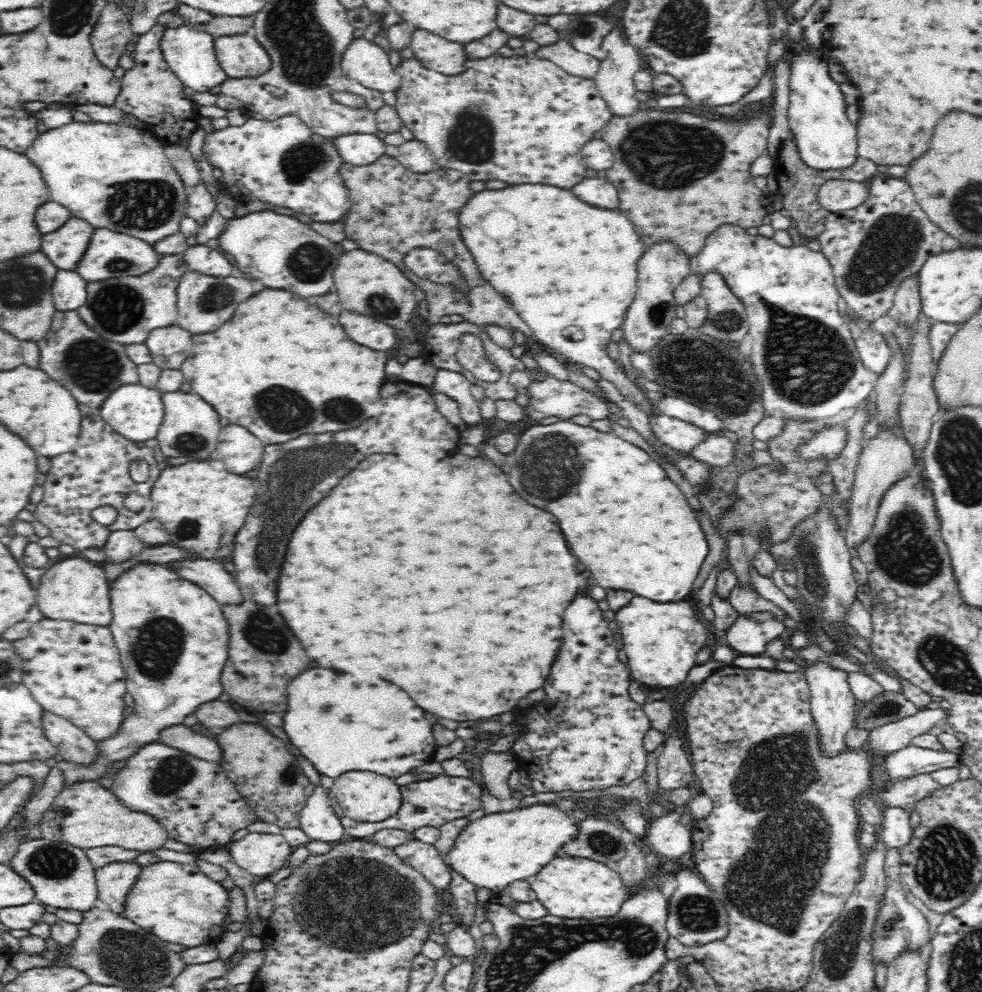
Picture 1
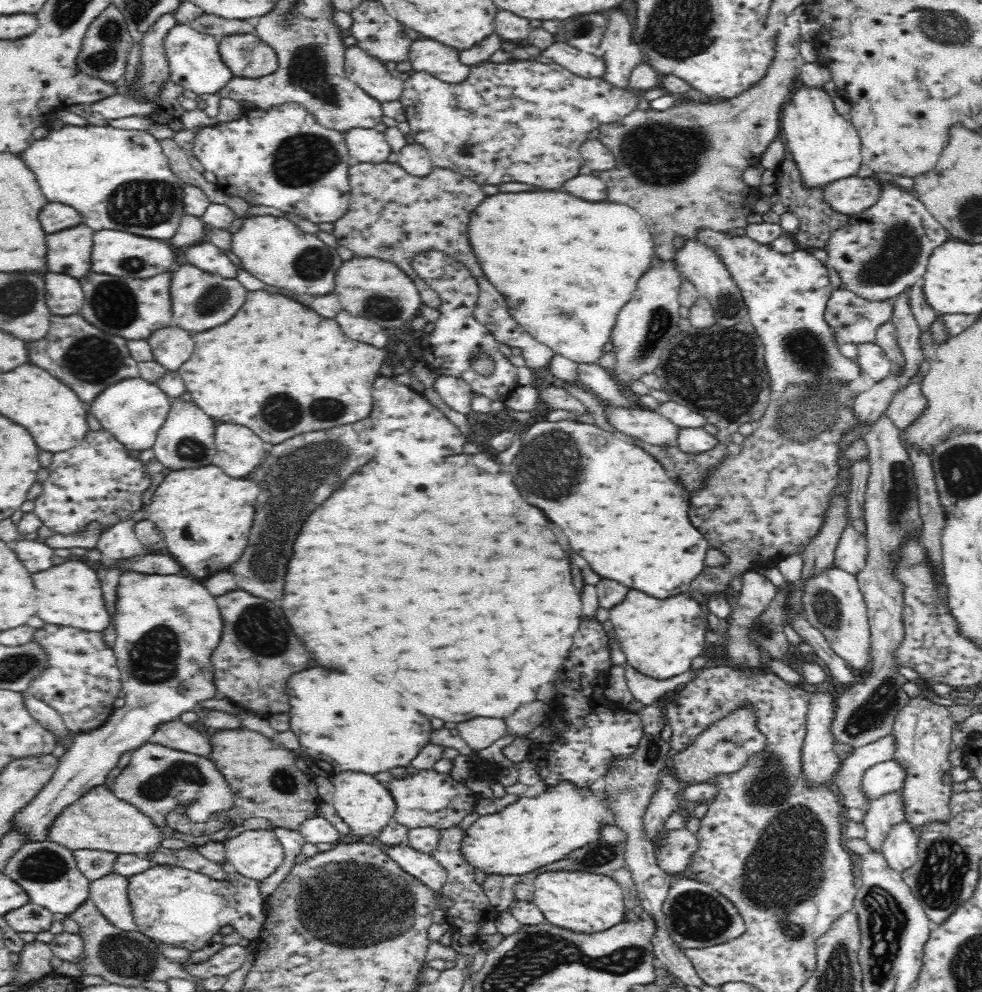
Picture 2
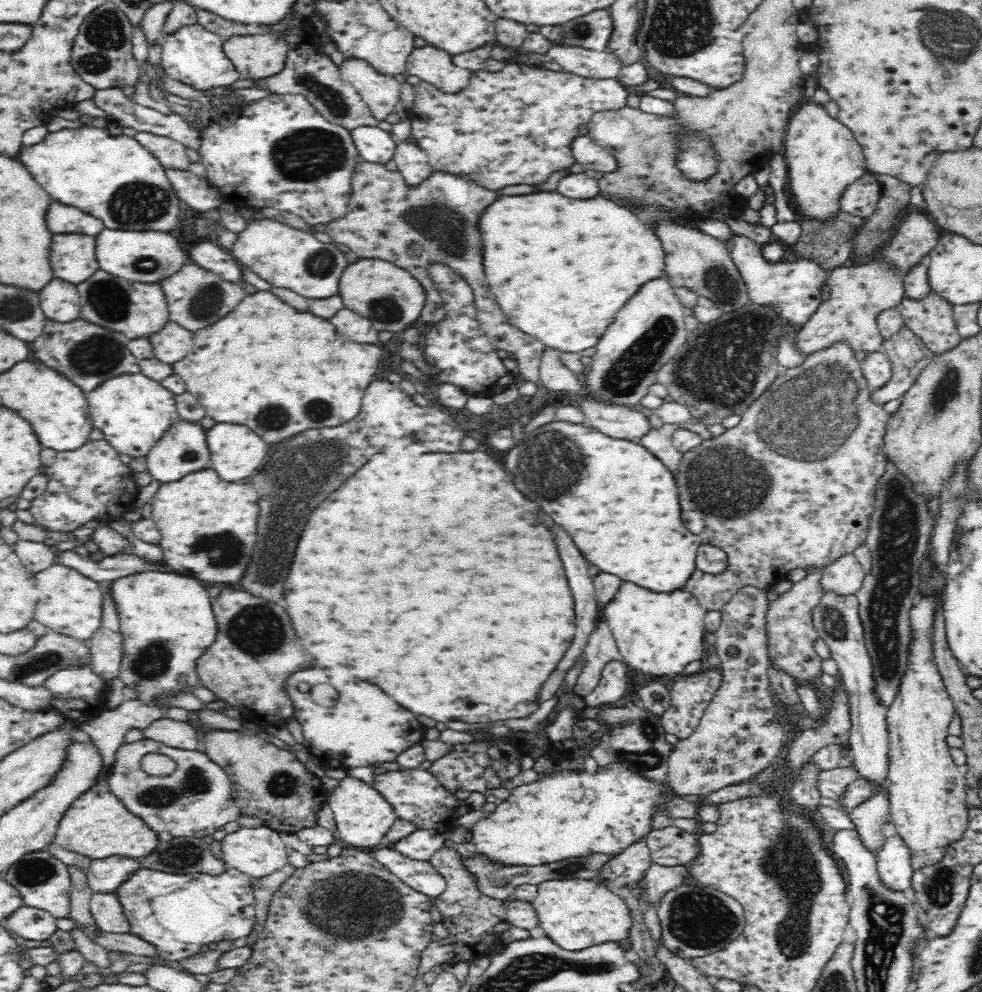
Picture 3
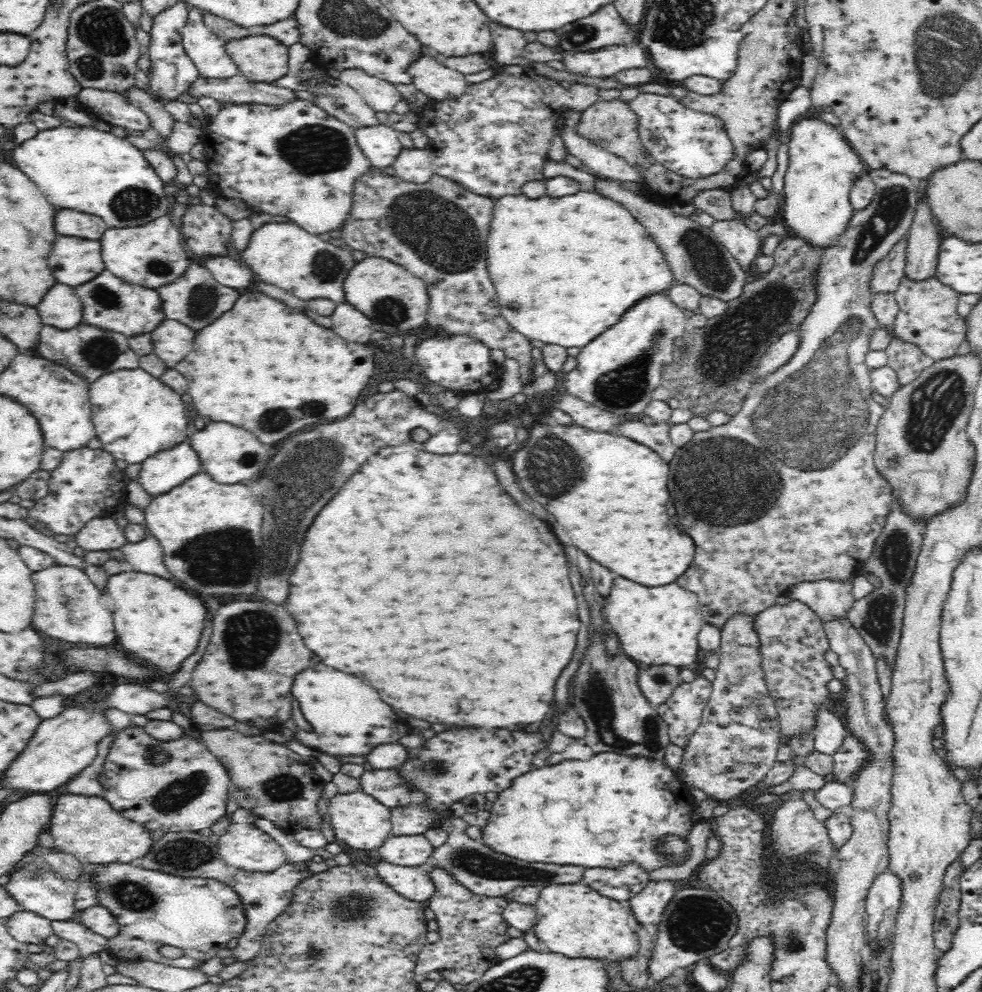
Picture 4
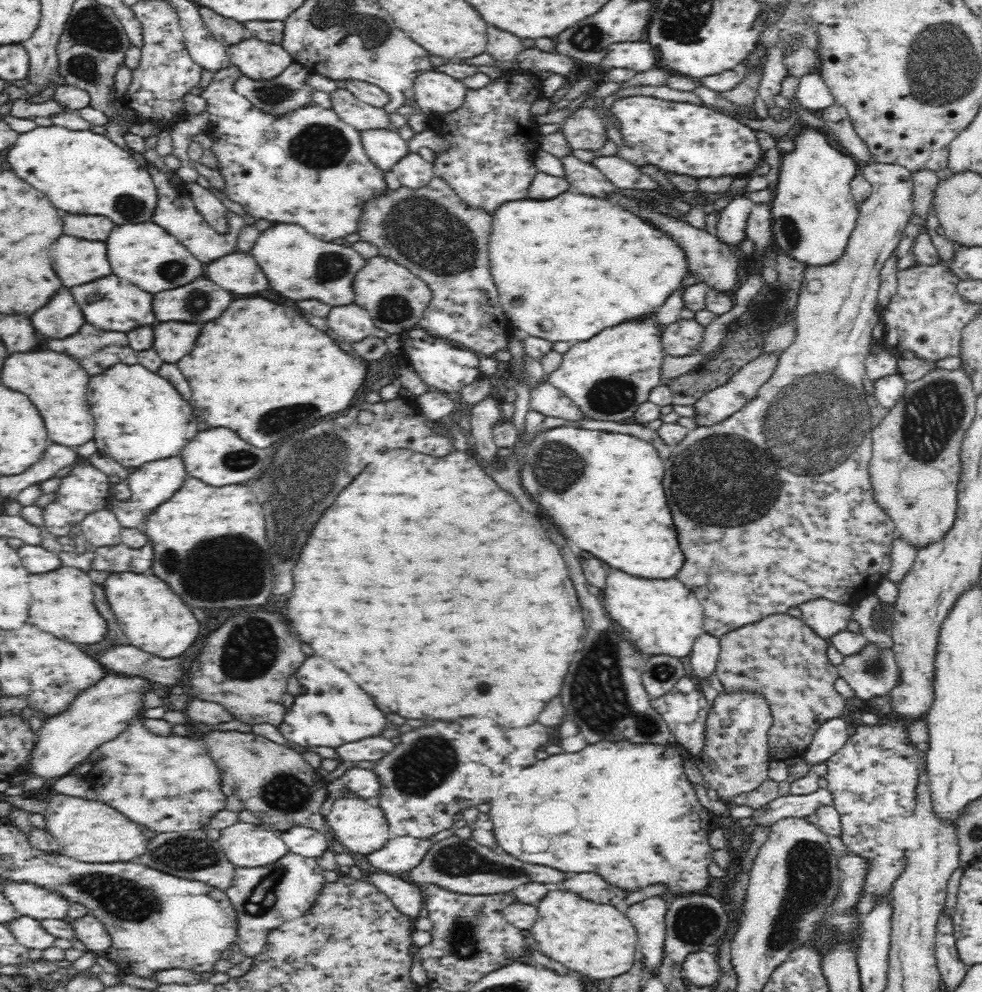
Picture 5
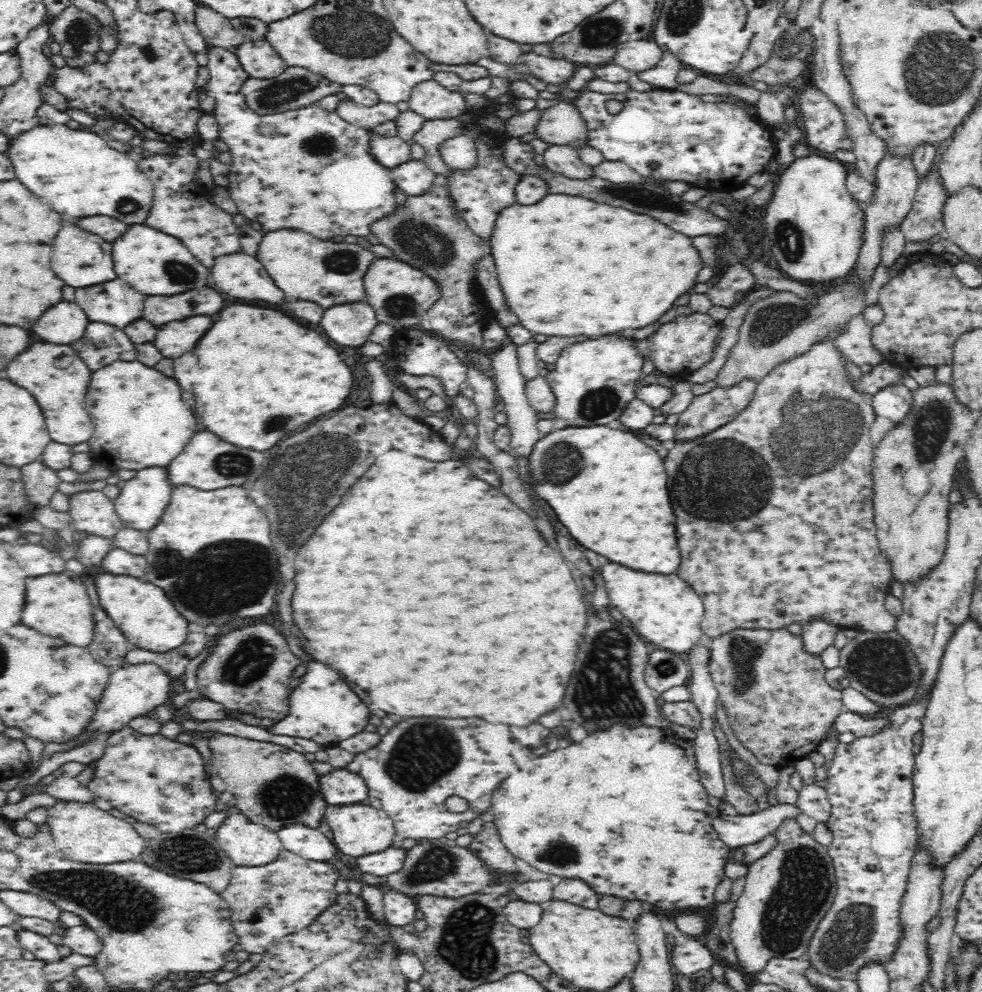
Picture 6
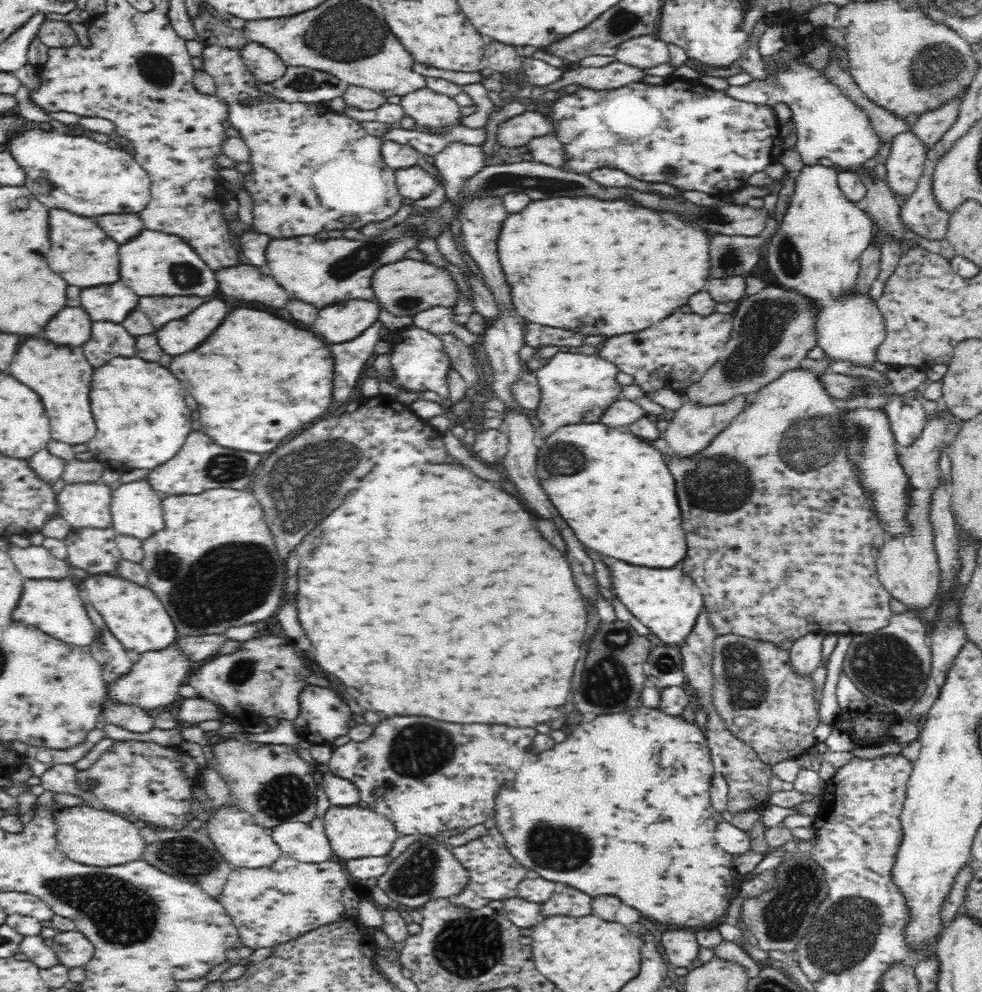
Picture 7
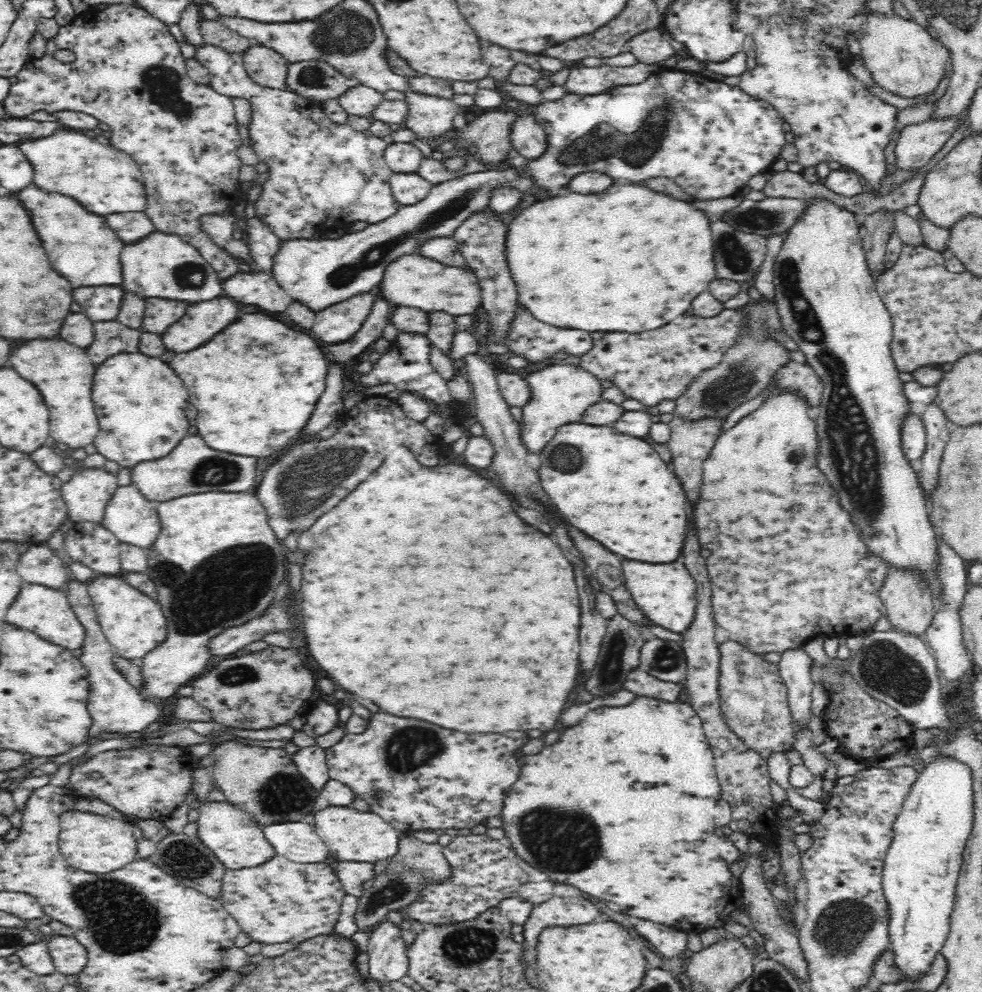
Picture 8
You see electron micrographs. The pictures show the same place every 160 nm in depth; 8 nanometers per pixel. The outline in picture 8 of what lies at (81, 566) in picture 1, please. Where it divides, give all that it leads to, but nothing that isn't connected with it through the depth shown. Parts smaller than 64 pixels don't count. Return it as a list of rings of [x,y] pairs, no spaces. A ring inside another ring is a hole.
[[[24,584],[18,598],[14,600],[14,604],[6,612],[8,614],[6,622],[12,624],[12,626],[29,630],[46,640],[46,642],[50,642],[50,644],[59,646],[62,649],[71,651],[80,648],[84,638],[84,629],[78,619],[75,618],[64,594],[64,590]]]

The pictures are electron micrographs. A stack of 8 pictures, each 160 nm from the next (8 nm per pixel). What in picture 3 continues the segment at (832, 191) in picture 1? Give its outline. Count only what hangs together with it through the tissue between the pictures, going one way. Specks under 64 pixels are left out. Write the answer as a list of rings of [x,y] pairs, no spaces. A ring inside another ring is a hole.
[[[867,172],[856,182],[846,186],[840,198],[840,208],[844,213],[854,217],[870,217],[870,214],[874,214],[880,193],[878,179],[871,172]]]

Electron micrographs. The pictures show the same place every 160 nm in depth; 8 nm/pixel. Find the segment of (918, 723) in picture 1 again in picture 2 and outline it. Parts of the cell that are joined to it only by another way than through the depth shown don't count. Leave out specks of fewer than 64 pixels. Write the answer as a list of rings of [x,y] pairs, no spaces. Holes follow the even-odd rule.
[[[886,735],[876,742],[854,749],[850,756],[841,760],[838,770],[832,775],[831,784],[844,808],[864,808],[868,802],[862,792],[862,775],[886,760],[893,753],[893,738]]]

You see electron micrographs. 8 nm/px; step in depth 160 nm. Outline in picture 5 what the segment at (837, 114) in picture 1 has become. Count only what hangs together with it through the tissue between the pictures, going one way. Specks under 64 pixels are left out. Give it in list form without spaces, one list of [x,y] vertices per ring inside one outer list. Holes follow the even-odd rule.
[[[802,125],[792,140],[795,142],[795,148],[789,153],[782,154],[781,166],[774,186],[775,196],[770,202],[773,248],[807,268],[821,269],[842,260],[842,256],[846,254],[850,235],[856,228],[859,202],[853,197],[849,184],[854,175],[860,173],[860,166],[840,147],[832,144],[823,131]]]

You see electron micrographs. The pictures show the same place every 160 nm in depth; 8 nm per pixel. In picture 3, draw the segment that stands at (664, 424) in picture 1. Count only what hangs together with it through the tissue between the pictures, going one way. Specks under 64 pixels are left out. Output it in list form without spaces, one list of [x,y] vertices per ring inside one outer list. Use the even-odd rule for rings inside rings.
[[[586,395],[575,403],[592,429],[612,438],[637,442],[652,428],[648,418],[630,407],[587,400]]]

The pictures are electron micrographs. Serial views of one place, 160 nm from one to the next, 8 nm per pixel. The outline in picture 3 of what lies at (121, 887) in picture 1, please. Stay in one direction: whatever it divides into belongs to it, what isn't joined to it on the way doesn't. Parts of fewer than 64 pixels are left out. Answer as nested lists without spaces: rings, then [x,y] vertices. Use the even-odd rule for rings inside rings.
[[[115,893],[92,895],[90,913],[98,930],[114,934],[130,934],[130,923],[127,922]]]

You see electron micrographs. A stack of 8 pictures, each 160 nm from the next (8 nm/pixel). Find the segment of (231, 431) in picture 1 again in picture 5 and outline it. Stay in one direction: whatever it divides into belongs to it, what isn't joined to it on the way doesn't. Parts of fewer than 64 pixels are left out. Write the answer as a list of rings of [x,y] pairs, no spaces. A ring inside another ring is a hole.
[[[210,428],[206,432],[198,432],[198,436],[182,450],[180,458],[187,477],[196,478],[207,486],[228,486],[240,484],[246,480],[254,480],[270,466],[270,456],[264,449],[258,449],[234,436],[226,428]]]

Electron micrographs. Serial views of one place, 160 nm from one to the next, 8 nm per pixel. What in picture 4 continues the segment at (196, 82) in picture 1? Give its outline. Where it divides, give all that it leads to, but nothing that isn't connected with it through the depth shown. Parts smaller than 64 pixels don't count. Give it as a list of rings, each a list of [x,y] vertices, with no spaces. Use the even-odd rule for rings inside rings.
[[[188,9],[186,24],[181,29],[182,44],[202,78],[230,78],[239,75],[230,55],[225,51],[225,41],[204,24],[202,10]]]

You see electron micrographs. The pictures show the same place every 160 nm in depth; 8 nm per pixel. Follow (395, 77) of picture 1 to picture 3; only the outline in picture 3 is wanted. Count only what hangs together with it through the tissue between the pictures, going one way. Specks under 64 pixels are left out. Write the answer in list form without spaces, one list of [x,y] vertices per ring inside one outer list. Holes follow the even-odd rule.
[[[358,58],[345,59],[339,72],[341,79],[357,90],[378,122],[384,121],[395,108],[401,108],[400,83],[394,77],[376,73],[370,64]]]

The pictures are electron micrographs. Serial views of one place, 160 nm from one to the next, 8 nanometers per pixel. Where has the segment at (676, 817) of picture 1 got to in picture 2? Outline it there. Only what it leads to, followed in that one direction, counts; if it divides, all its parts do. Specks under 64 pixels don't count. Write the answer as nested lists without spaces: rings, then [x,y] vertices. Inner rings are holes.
[[[685,827],[665,830],[658,834],[654,843],[659,846],[655,852],[656,864],[669,877],[682,874],[688,868],[690,859],[699,845],[695,835]]]

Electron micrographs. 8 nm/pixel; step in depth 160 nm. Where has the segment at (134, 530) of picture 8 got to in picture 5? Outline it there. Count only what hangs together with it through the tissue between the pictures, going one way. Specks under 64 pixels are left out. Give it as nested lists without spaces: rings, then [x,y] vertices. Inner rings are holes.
[[[179,456],[172,458],[162,458],[162,460],[147,462],[139,466],[133,473],[126,478],[126,484],[130,487],[130,498],[119,501],[115,498],[109,498],[106,506],[110,507],[116,513],[123,528],[142,529],[145,522],[152,512],[168,502],[173,494],[182,487],[187,479],[187,472]]]

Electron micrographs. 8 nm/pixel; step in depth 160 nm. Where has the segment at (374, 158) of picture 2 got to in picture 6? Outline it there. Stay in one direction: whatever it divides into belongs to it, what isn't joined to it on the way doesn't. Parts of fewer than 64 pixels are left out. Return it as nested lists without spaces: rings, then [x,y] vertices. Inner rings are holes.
[[[372,132],[370,151],[382,165],[393,169],[412,160],[410,142],[398,136],[384,136]]]

